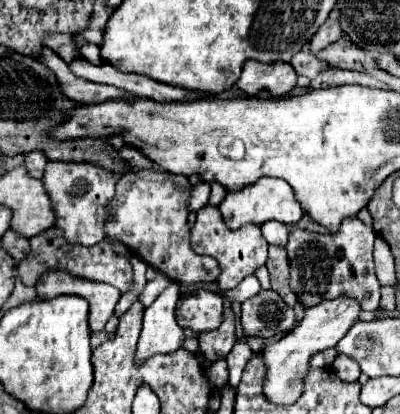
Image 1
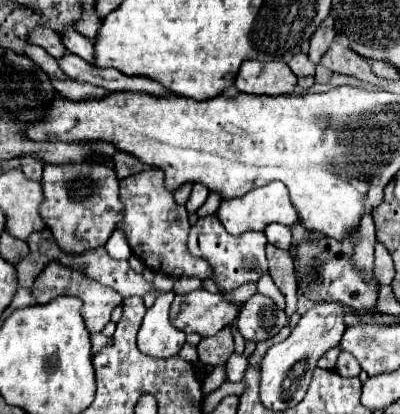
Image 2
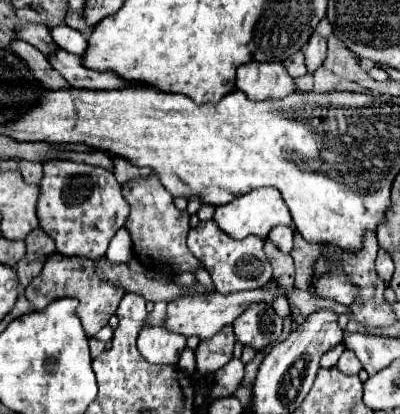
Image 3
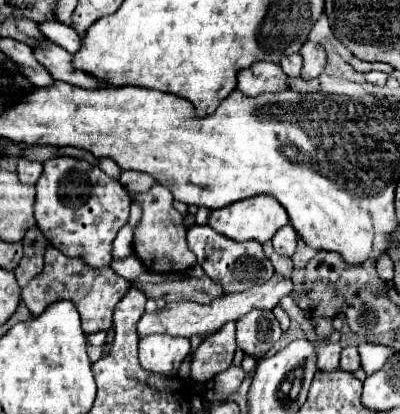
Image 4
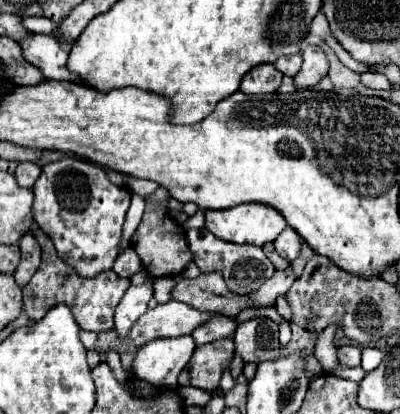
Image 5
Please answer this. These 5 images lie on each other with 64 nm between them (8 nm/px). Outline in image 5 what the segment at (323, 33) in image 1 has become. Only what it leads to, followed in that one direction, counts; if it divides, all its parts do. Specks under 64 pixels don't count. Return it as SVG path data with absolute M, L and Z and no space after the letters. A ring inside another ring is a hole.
M304 46L302 58L304 58L304 64L300 72L294 76L294 86L298 90L314 88L328 74L328 58L318 46Z

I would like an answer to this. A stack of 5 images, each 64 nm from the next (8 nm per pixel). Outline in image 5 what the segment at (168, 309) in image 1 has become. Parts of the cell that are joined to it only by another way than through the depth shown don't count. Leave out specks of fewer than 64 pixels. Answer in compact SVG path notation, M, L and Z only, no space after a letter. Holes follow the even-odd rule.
M164 338L140 348L132 362L132 376L156 388L176 388L178 374L194 354L194 338Z

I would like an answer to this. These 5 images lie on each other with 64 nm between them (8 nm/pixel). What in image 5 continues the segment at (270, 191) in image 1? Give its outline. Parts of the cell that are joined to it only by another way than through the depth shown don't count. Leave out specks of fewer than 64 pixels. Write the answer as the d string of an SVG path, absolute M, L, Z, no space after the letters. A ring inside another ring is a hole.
M240 204L226 210L206 210L204 218L206 218L204 228L208 232L212 232L220 240L234 242L234 244L264 246L266 242L274 242L276 236L286 228L286 220L280 216L280 212L260 204Z

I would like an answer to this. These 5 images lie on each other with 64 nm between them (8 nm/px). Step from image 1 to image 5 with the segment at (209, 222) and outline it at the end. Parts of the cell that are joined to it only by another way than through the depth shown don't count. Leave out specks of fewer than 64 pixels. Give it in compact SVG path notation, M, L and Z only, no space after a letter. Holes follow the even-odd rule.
M206 228L188 230L186 236L188 236L188 248L192 252L192 260L196 262L200 272L216 272L216 270L222 272L228 290L232 290L236 294L256 292L274 274L274 266L262 252L262 248L256 248L252 244L244 244L244 246L242 244L226 244L224 240L208 234Z

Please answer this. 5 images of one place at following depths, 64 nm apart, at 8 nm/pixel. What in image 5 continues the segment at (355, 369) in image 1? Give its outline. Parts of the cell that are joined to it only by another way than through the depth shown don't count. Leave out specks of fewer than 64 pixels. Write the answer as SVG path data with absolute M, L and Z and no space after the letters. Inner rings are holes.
M350 344L338 346L336 356L338 356L338 362L344 366L360 366L360 348L358 346L350 346Z

